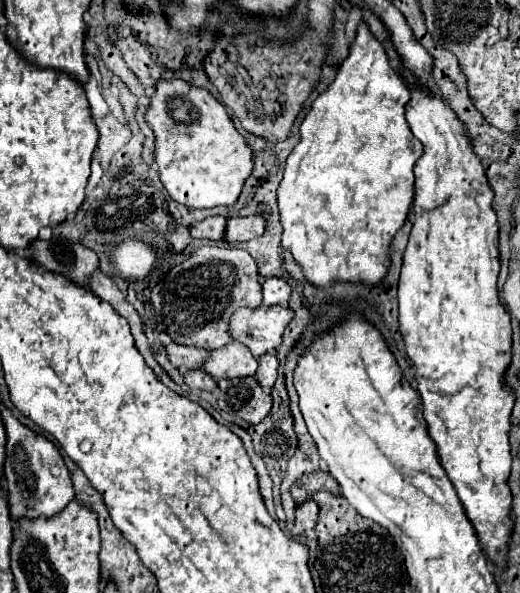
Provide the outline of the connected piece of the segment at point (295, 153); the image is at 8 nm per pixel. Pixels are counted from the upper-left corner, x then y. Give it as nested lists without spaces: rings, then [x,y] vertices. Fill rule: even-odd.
[[[360,23],[358,27],[358,35],[356,41],[350,45],[350,55],[344,59],[344,63],[338,69],[336,79],[332,81],[332,85],[312,103],[310,113],[304,117],[302,125],[300,125],[300,143],[292,149],[292,153],[286,159],[286,169],[284,169],[284,179],[278,187],[278,207],[280,207],[280,223],[282,223],[282,247],[288,249],[294,257],[294,261],[302,267],[304,277],[308,283],[316,285],[316,287],[334,287],[336,283],[362,283],[372,287],[374,283],[382,283],[386,273],[390,271],[390,243],[394,239],[394,235],[398,233],[398,229],[406,223],[408,219],[408,211],[412,205],[412,197],[414,197],[414,165],[418,161],[418,157],[422,157],[422,143],[416,139],[414,143],[414,135],[404,119],[404,107],[410,101],[410,93],[408,93],[408,85],[404,85],[406,81],[394,73],[394,69],[388,65],[388,57],[384,51],[384,45],[370,33],[370,29]]]

